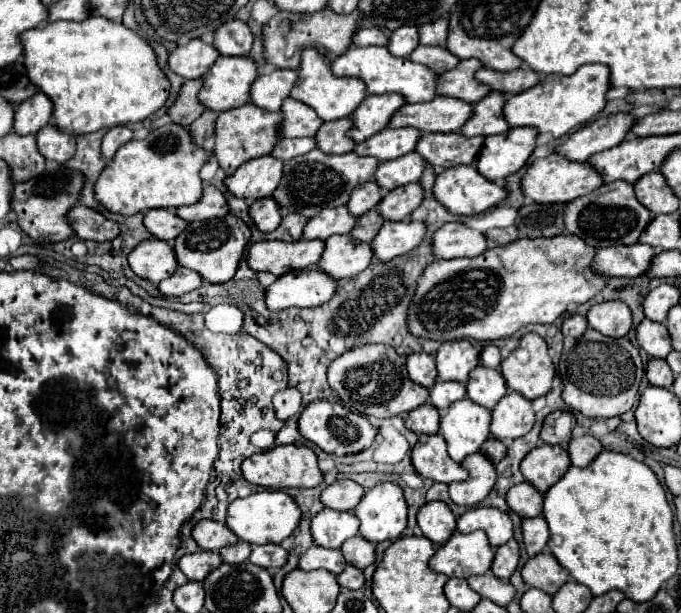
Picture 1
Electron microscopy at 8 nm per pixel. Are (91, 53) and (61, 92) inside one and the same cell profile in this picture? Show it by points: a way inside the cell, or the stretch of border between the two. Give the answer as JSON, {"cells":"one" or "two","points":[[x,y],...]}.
{"cells":"one","points":[[77,61],[71,97]]}

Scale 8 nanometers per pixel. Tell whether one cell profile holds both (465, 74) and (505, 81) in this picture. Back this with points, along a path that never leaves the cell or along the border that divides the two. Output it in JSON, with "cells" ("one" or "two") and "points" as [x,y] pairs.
{"cells":"two","points":[[484,67],[475,74],[475,78],[479,82],[483,82],[484,85],[490,86],[492,88],[492,91]]}

